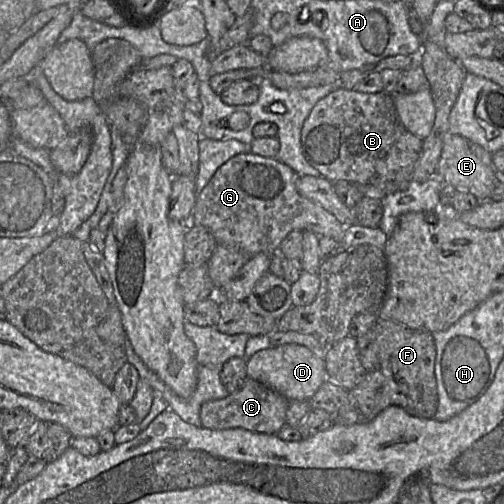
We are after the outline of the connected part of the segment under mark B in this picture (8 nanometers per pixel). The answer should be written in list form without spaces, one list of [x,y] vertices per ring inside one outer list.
[[[337,89],[327,96],[320,99],[313,109],[311,110],[309,116],[305,120],[302,130],[301,130],[301,147],[302,153],[306,160],[308,161],[310,167],[316,171],[316,175],[309,174],[310,176],[320,176],[332,183],[338,181],[346,181],[353,184],[357,184],[363,187],[376,187],[381,184],[385,184],[388,182],[404,182],[406,181],[412,173],[412,170],[418,160],[421,150],[422,150],[423,139],[413,135],[410,133],[400,122],[393,97],[390,93],[386,93],[385,91],[377,92],[377,93],[364,93],[355,91],[353,89]]]

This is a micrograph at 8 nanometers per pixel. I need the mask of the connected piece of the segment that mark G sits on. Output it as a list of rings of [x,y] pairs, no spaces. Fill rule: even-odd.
[[[252,152],[233,156],[217,169],[206,186],[197,194],[189,224],[205,227],[218,246],[236,248],[248,255],[277,252],[282,240],[293,230],[311,231],[339,242],[349,225],[342,224],[319,204],[301,195],[297,190],[296,181],[295,172],[277,158],[268,158]]]

